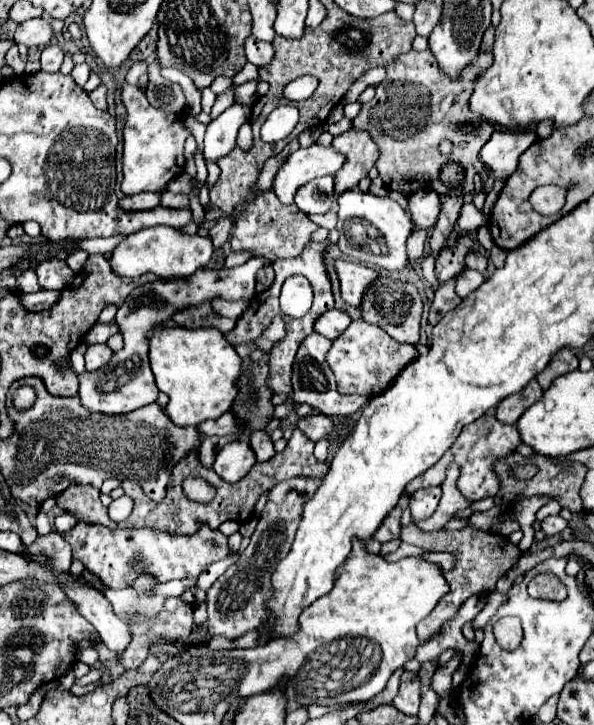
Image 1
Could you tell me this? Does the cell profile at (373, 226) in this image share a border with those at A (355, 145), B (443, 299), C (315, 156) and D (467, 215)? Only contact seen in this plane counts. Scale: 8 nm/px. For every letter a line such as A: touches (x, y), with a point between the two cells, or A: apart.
A: touches (347, 190)
B: apart
C: apart
D: apart

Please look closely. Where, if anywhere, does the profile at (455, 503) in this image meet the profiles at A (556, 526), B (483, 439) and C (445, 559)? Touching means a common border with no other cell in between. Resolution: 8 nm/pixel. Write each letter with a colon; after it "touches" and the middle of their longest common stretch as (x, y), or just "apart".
A: apart
B: touches (456, 480)
C: apart

